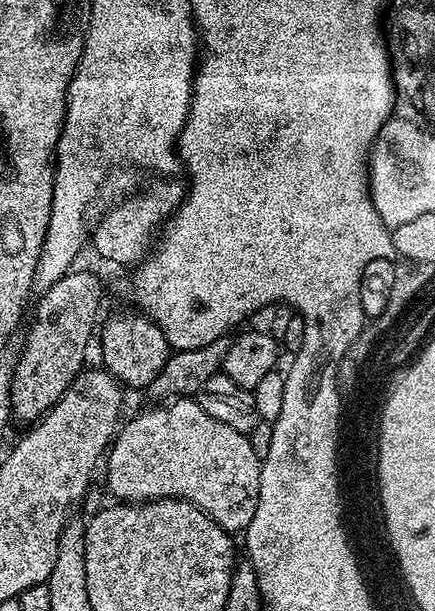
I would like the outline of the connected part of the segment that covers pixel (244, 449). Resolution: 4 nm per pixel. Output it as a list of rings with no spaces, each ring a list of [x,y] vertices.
[[[176,398],[171,402],[165,403],[163,406],[156,406],[160,408],[148,408],[145,412],[140,412],[128,425],[125,423],[123,427],[117,431],[107,453],[106,453],[106,464],[108,460],[108,492],[113,497],[111,498],[116,502],[143,502],[146,500],[175,500],[177,498],[182,500],[189,500],[194,506],[198,506],[200,509],[207,514],[218,526],[225,528],[230,534],[243,533],[245,528],[250,526],[250,518],[254,518],[254,510],[258,510],[258,486],[260,485],[260,465],[262,461],[258,458],[258,454],[254,454],[254,446],[252,445],[251,439],[245,433],[234,430],[231,426],[226,426],[226,422],[218,422],[218,418],[210,418],[210,414],[206,414],[206,410],[202,410],[202,406],[194,398]]]

